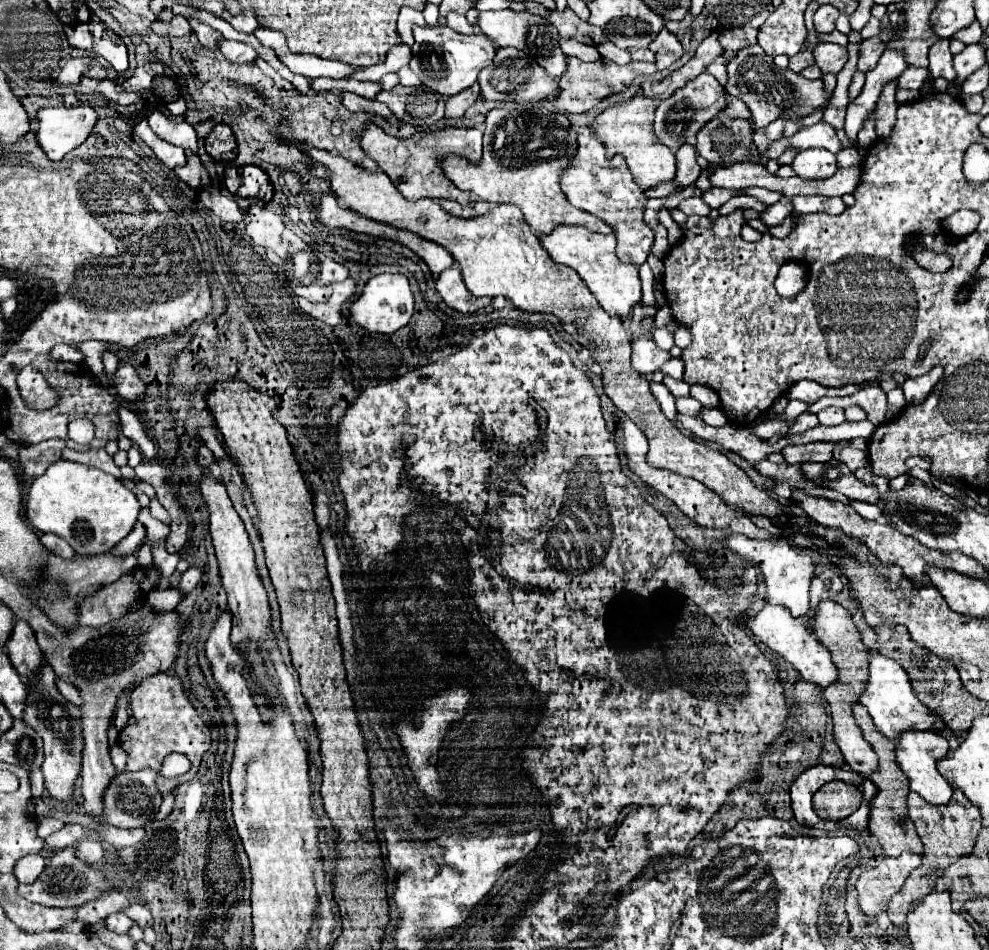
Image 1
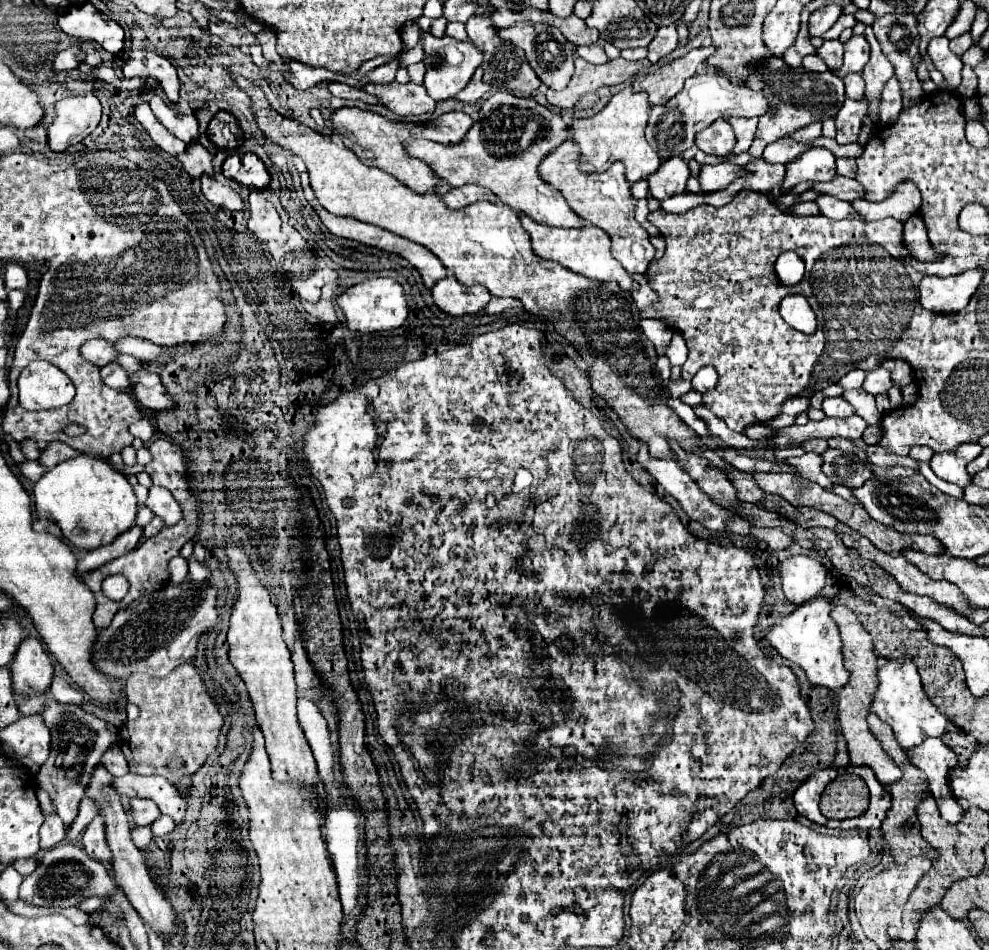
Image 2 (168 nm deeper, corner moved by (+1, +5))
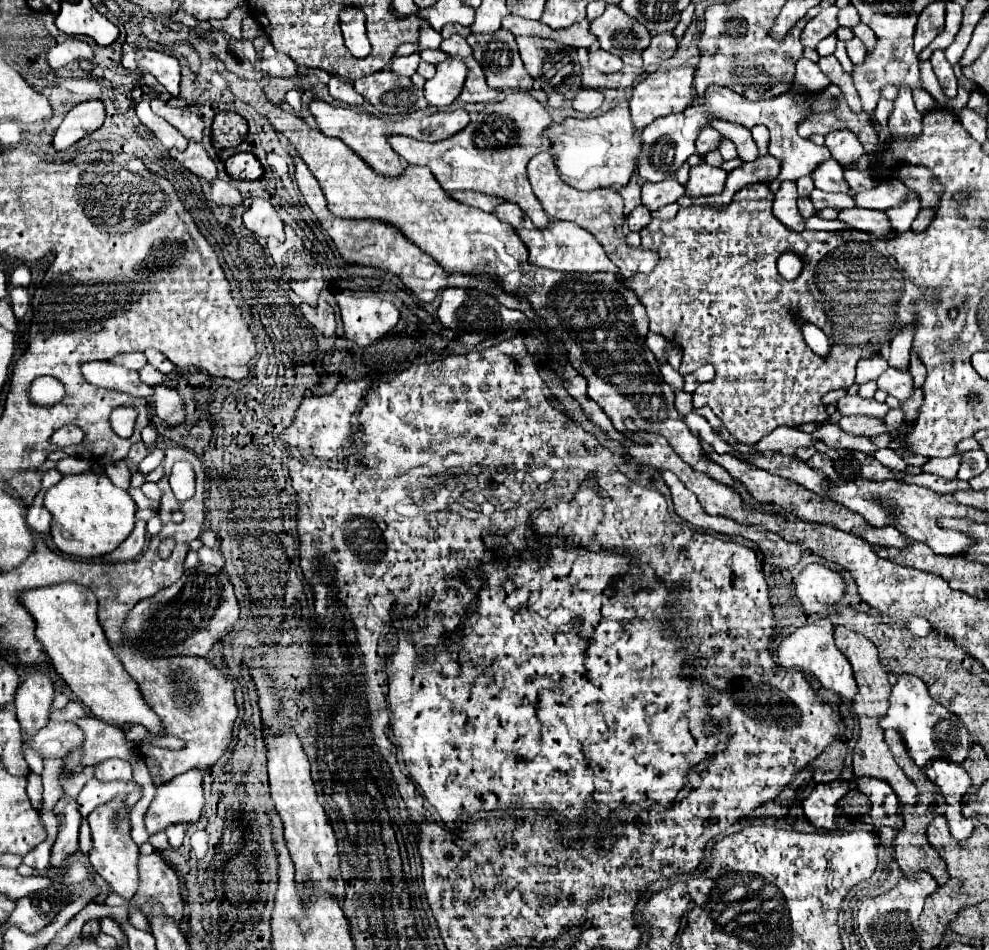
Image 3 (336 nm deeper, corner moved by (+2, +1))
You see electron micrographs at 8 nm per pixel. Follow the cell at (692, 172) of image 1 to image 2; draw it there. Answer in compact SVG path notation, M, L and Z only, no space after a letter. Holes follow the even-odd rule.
M682 156L668 158L658 172L648 176L650 196L656 200L666 200L674 194L682 194L686 190L686 182L690 178L690 168Z

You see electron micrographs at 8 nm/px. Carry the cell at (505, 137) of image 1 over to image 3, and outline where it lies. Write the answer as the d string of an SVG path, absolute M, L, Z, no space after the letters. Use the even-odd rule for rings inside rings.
M511 92L503 102L497 104L487 104L483 112L479 112L475 122L469 122L469 126L455 136L441 140L441 142L419 142L409 136L387 136L391 148L407 162L413 166L427 166L435 180L441 184L443 190L453 192L453 190L477 190L489 196L501 196L507 202L515 202L533 222L537 228L543 228L551 222L551 218L545 214L541 202L531 190L531 184L527 180L527 162L531 156L549 150L549 140L543 138L543 130L551 124L551 114L547 112L545 106L541 106L531 94L527 92Z

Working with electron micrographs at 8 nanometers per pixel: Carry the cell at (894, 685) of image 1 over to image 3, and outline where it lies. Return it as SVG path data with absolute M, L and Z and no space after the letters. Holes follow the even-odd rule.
M897 676L897 684L891 692L891 706L887 716L881 720L881 726L895 728L903 736L907 750L919 768L927 766L927 762L931 760L949 760L961 764L969 758L971 740L967 728L963 726L963 722L959 722L955 714L951 714L945 706L937 704L929 696L925 682L917 676Z

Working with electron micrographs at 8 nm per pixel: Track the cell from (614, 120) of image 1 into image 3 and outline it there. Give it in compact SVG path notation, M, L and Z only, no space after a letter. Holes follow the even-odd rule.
M623 100L613 110L595 118L565 118L561 124L551 124L543 136L551 142L553 162L569 186L575 190L621 188L629 182L637 168L637 154L641 152L639 132L629 114L629 104Z

